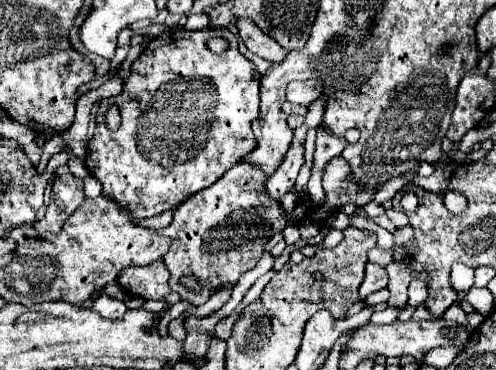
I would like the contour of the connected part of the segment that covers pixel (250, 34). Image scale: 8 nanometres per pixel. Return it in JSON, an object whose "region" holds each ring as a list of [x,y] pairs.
{"region":[[[241,18],[241,20],[237,20],[235,26],[239,30],[239,38],[245,42],[245,46],[251,52],[259,54],[261,58],[265,58],[269,62],[281,62],[285,58],[287,50],[283,46],[279,46],[275,38],[271,38],[261,28],[257,28],[251,18]]]}

